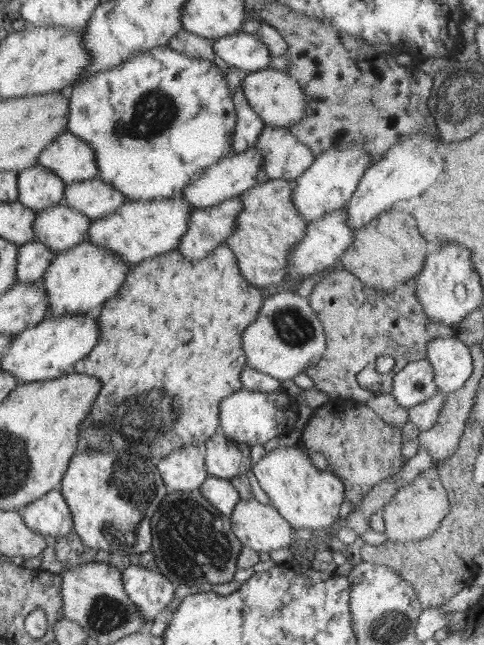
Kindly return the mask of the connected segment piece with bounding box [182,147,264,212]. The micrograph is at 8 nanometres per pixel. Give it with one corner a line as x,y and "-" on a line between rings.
255,147
249,148
242,154
232,154
222,158
218,163
204,169
198,179
192,179
184,191
182,197
190,204
190,210
202,210
214,206
228,198
241,195
244,191
252,188
257,183
257,175
262,170
262,154

